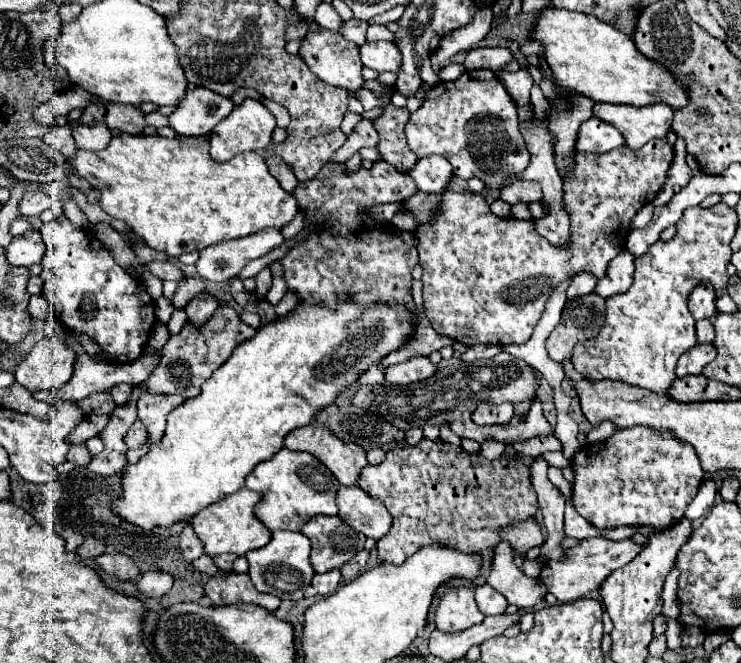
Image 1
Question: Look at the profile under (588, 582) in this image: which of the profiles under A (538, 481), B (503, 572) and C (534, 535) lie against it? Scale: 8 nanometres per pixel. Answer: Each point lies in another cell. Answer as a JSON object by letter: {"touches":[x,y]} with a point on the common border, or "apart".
{"A":{"touches":[556,558]},"B":{"touches":[543,584]},"C":"apart"}

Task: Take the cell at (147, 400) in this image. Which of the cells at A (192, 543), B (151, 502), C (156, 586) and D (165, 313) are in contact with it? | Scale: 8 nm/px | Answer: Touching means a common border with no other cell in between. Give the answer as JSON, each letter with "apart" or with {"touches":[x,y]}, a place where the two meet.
{"A":"apart","B":{"touches":[166,424]},"C":"apart","D":"apart"}

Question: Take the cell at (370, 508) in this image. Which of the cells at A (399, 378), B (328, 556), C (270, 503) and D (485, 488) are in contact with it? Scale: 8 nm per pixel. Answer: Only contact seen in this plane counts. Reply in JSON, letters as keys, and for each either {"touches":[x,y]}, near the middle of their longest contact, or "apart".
{"A":"apart","B":{"touches":[350,526]},"C":{"touches":[336,500]},"D":{"touches":[382,503]}}

